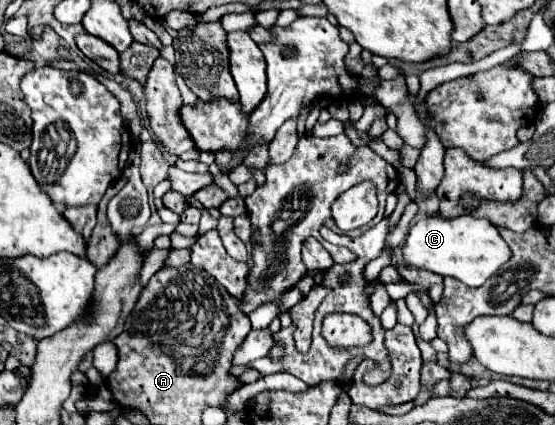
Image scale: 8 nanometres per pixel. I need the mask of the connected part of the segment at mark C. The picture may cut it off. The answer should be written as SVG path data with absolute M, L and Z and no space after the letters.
M462 215L454 219L426 217L416 221L402 245L402 255L408 267L426 269L442 277L454 277L468 287L480 287L510 259L510 249L492 223L472 215Z

